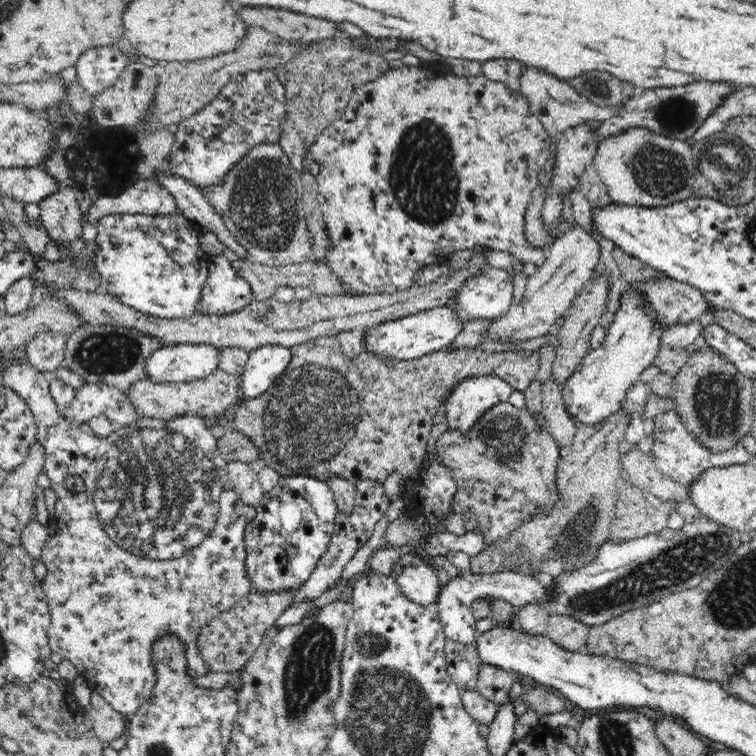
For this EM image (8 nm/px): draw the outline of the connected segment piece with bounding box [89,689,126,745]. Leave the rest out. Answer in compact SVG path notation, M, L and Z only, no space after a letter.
M92 689L90 694L92 729L96 736L107 745L114 738L120 738L124 732L124 714L114 707L98 692Z

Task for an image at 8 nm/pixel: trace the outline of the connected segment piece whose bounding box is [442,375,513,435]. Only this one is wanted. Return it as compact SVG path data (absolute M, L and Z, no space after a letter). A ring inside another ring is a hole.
M480 375L479 377L469 377L458 382L454 386L454 390L444 398L445 402L442 406L448 429L467 435L482 415L485 415L498 403L506 402L512 391L513 388L510 384L503 381L498 375Z

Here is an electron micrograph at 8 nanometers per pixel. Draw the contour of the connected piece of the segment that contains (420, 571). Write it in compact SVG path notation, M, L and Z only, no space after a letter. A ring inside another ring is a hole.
M404 554L394 565L392 577L404 596L419 605L434 608L442 594L434 568L409 554Z

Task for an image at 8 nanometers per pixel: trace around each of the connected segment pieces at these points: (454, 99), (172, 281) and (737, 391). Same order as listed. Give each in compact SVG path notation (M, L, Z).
M404 65L382 74L368 84L359 84L351 93L350 102L340 120L330 123L316 142L309 148L309 160L318 162L319 206L330 244L324 264L342 281L346 294L373 295L390 294L415 286L414 277L427 264L447 263L456 250L488 248L506 251L514 255L522 265L539 267L546 262L544 248L538 248L525 238L525 216L533 191L539 187L538 172L552 158L551 136L544 125L530 111L528 102L520 91L510 90L504 84L488 81L484 76L458 78L453 74L438 76L428 68Z
M182 213L178 215L145 215L145 214L111 214L104 215L102 220L97 220L97 237L95 241L97 242L97 253L95 256L95 266L99 272L101 281L101 290L113 294L119 299L120 302L135 308L138 312L151 314L160 318L178 318L178 317L188 317L196 314L196 306L198 306L198 300L200 300L200 294L202 288L206 282L208 276L208 266L209 266L209 254L202 251L198 236L204 231L200 228L200 225L193 223L187 219Z
M712 347L693 352L674 377L674 411L698 443L716 453L727 451L750 434L753 425L753 380L745 377L722 353Z

